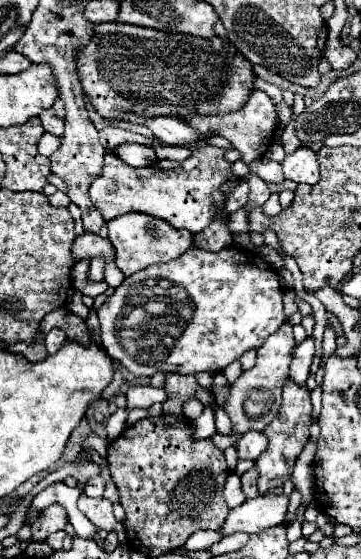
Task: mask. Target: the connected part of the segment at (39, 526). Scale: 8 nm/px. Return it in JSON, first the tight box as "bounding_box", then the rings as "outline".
{"bounding_box":[32,503,68,541],"outline":[[[52,503],[32,523],[32,541],[44,541],[50,533],[62,531],[66,525],[68,525],[66,509],[58,503]]]}

